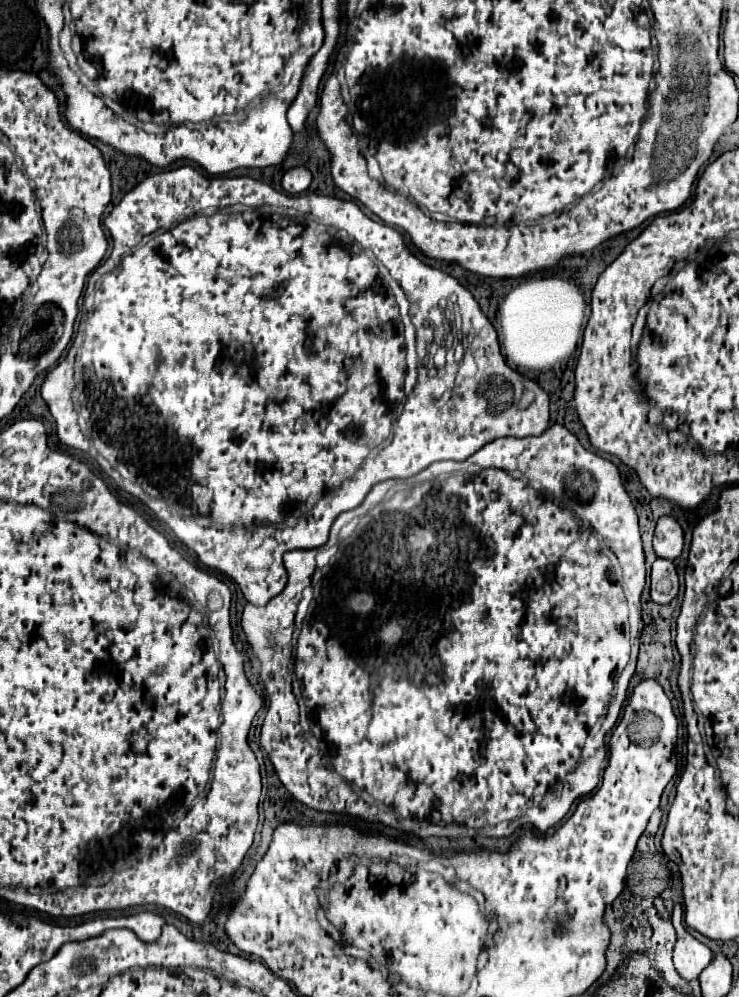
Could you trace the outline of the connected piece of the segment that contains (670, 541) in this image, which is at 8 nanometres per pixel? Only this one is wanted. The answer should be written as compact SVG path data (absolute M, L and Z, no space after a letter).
M672 515L660 517L656 523L656 531L654 531L656 555L672 561L672 559L680 557L682 545L684 545L684 535L682 535L682 527L676 523L676 519Z

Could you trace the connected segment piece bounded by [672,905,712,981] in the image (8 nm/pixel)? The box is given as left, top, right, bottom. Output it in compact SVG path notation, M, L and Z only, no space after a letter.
M674 905L672 913L672 923L676 929L676 945L674 945L674 967L678 975L686 981L698 979L704 967L708 967L712 953L710 949L694 939L682 925L682 907Z

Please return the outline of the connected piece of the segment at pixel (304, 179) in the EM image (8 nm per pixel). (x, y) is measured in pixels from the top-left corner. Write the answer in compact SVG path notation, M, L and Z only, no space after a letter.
M294 167L294 169L288 169L284 173L282 187L290 195L300 195L310 187L310 181L312 181L312 175L306 167Z

